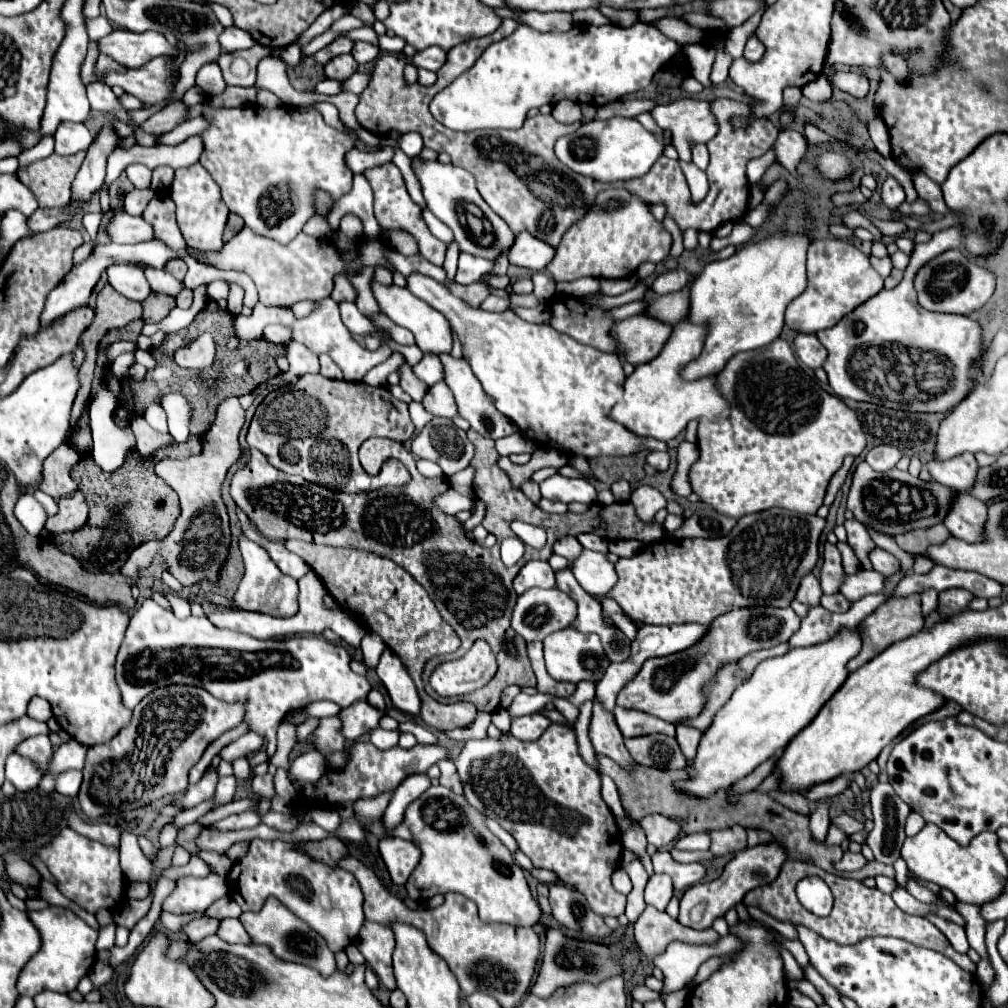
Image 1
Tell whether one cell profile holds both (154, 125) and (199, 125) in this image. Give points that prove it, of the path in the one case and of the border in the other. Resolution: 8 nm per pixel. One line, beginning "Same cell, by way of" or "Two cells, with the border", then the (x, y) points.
Two cells, with the border (161, 135), (169, 133), (169, 131), (173, 131), (173, 129), (175, 129), (177, 125), (184, 123), (185, 120)

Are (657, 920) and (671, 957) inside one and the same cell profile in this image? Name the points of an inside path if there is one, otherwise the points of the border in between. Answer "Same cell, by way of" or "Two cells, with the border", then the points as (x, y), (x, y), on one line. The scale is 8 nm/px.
Two cells, with the border (651, 965), (653, 959), (663, 953), (667, 945), (676, 940), (681, 940), (688, 944), (711, 944), (718, 941), (720, 937)

